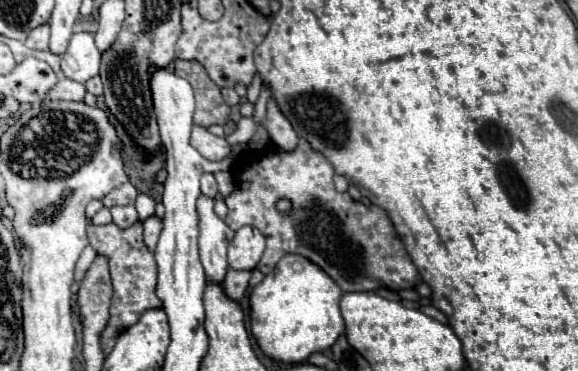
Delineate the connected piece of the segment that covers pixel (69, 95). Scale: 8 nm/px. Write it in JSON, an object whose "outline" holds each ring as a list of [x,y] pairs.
{"outline":[[[62,77],[56,85],[56,89],[52,89],[50,99],[54,101],[84,101],[86,89],[82,83],[76,81],[68,81],[66,77]]]}

